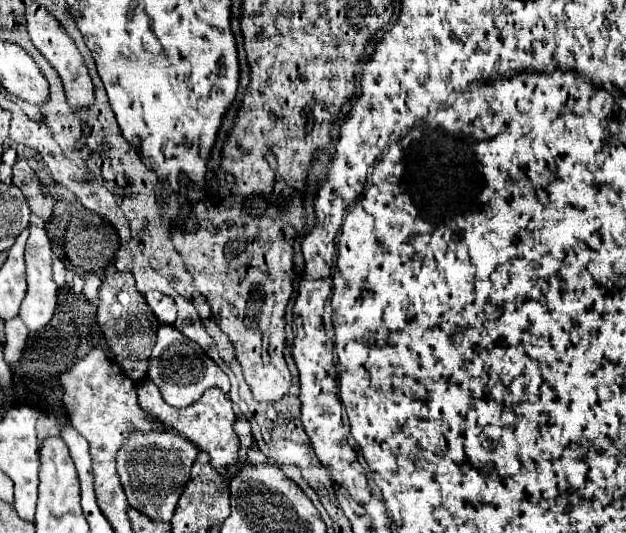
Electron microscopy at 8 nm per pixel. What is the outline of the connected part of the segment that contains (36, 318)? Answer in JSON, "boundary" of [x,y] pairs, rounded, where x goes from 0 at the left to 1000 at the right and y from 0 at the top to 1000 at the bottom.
{"boundary":[[[50,417],[50,428],[46,428],[46,450],[43,450],[43,469],[40,469],[40,492],[43,492],[43,555],[34,570],[34,582],[30,582],[30,597],[40,604],[40,612],[46,619],[69,619],[78,600],[85,597],[88,589],[88,578],[91,578],[91,548],[94,548],[94,537],[88,533],[85,525],[85,469],[81,469],[81,454],[75,447],[75,435],[69,428],[69,417]]]}

